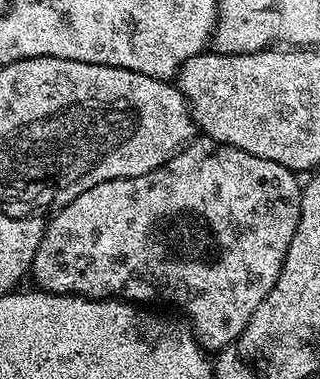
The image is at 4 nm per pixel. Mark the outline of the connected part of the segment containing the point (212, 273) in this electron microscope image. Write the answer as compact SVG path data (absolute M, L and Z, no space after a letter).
M197 137L185 144L184 148L151 173L143 173L130 179L112 179L103 181L103 185L95 185L95 189L87 189L87 193L79 193L75 201L60 208L52 220L46 222L43 241L39 241L39 249L33 258L31 279L43 291L56 295L84 295L87 299L111 299L117 296L134 304L149 305L152 299L162 299L165 303L174 303L187 316L193 334L198 343L209 353L220 353L230 347L247 329L247 321L255 317L255 309L263 305L267 293L279 281L279 273L283 269L283 261L287 257L287 249L291 245L291 237L295 237L295 229L299 225L301 212L302 184L297 183L298 176L288 167L275 161L267 161L263 157L255 157L255 153L247 153L243 149L235 149L226 143L216 143L208 137Z

